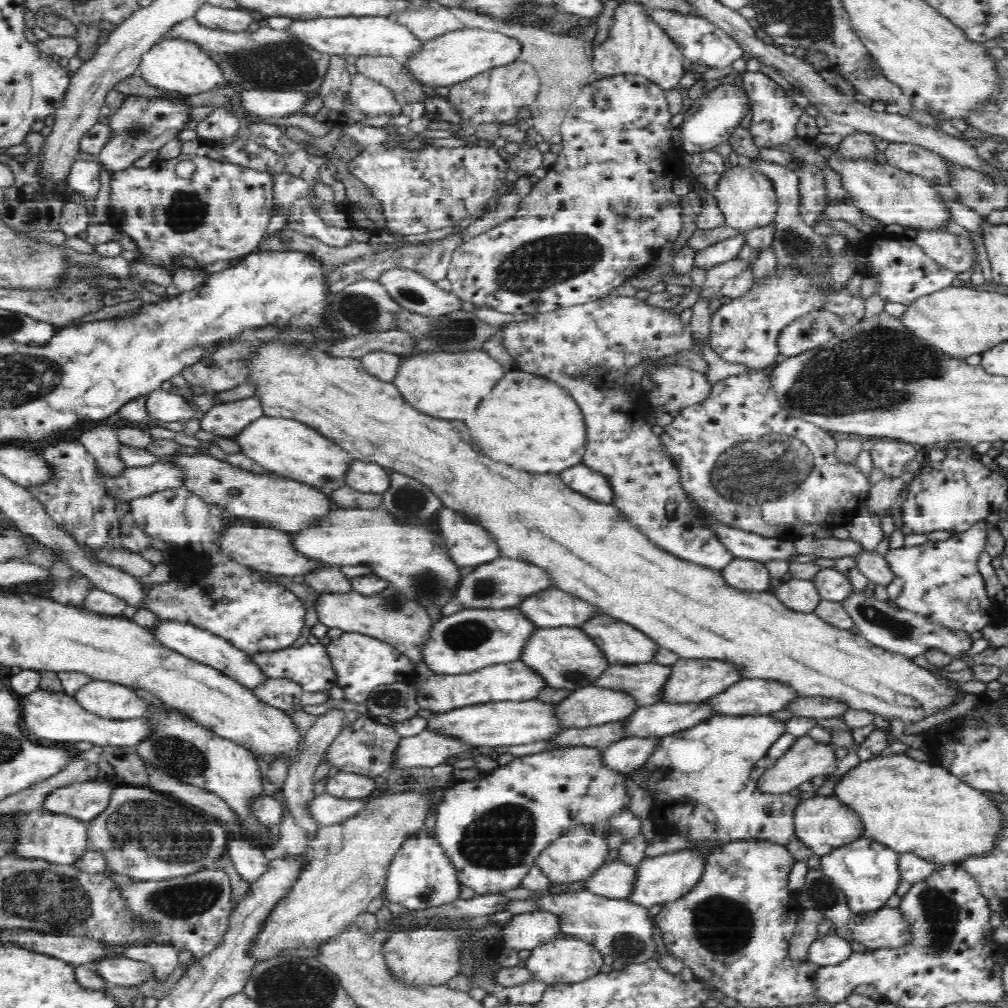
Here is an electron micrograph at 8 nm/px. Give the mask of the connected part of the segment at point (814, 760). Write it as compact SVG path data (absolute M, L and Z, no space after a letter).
M800 738L796 743L781 757L768 767L762 776L755 781L758 792L766 795L780 795L789 793L793 788L797 788L801 782L808 780L811 776L820 773L836 772L838 762L834 757L835 748L822 745L807 738Z

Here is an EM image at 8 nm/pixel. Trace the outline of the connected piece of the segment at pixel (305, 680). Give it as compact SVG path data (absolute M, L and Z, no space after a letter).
M304 643L300 647L290 647L288 650L273 652L270 655L250 655L252 659L261 665L269 678L289 677L303 685L306 692L318 692L318 690L330 691L338 685L339 677L337 668L334 667L333 656L327 645L316 643Z

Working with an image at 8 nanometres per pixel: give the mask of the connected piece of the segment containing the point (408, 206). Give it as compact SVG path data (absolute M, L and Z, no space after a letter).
M343 117L337 121L324 122L330 129L346 123L346 133L364 143L364 152L345 162L348 176L361 184L370 199L378 202L382 222L372 220L361 201L350 202L347 214L351 228L368 230L371 234L388 236L416 235L450 226L450 216L460 224L468 216L484 211L487 201L505 182L506 160L494 147L434 147L420 150L395 150L382 146L388 132L382 128L356 122Z

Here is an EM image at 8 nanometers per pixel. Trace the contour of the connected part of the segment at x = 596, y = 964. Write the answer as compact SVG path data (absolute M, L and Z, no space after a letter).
M561 934L554 940L532 949L525 966L536 976L538 981L568 984L582 982L601 974L603 972L602 966L604 966L604 955L592 943L580 937Z

